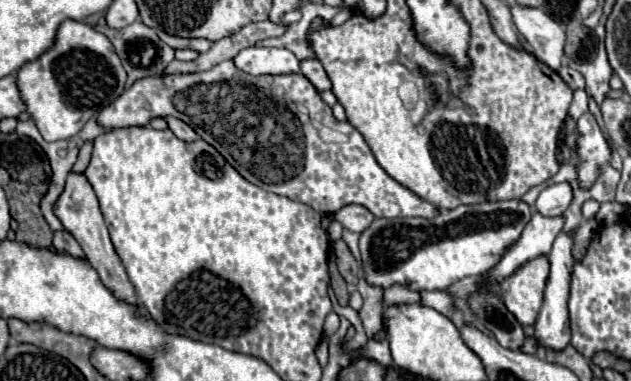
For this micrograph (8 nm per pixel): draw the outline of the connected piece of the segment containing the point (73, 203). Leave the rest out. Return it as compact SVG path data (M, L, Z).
M70 173L68 175L66 187L64 187L62 195L58 197L58 203L54 205L54 213L60 219L60 223L64 225L64 229L80 243L80 247L84 249L86 259L98 271L98 275L104 281L104 285L108 289L112 289L118 299L138 305L134 287L128 281L128 275L124 271L124 265L122 265L120 257L116 255L114 247L112 247L112 241L108 237L108 229L104 225L104 219L102 219L102 213L100 213L100 207L98 207L98 199L94 195L94 189L92 189L92 185L88 183L88 179L84 175L78 175L78 173Z

